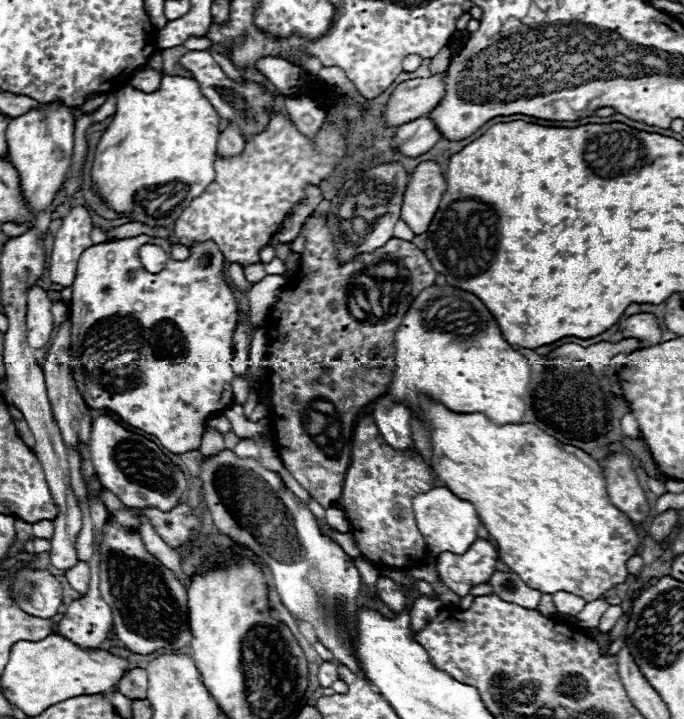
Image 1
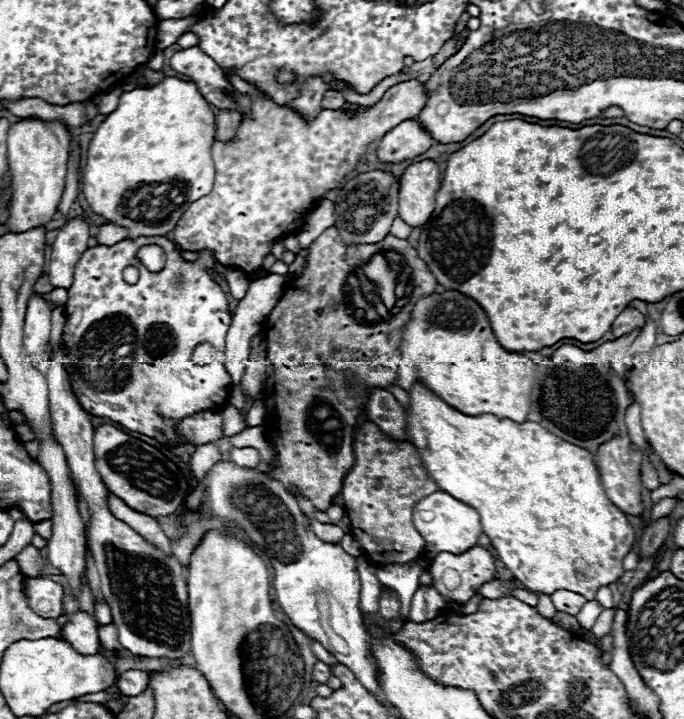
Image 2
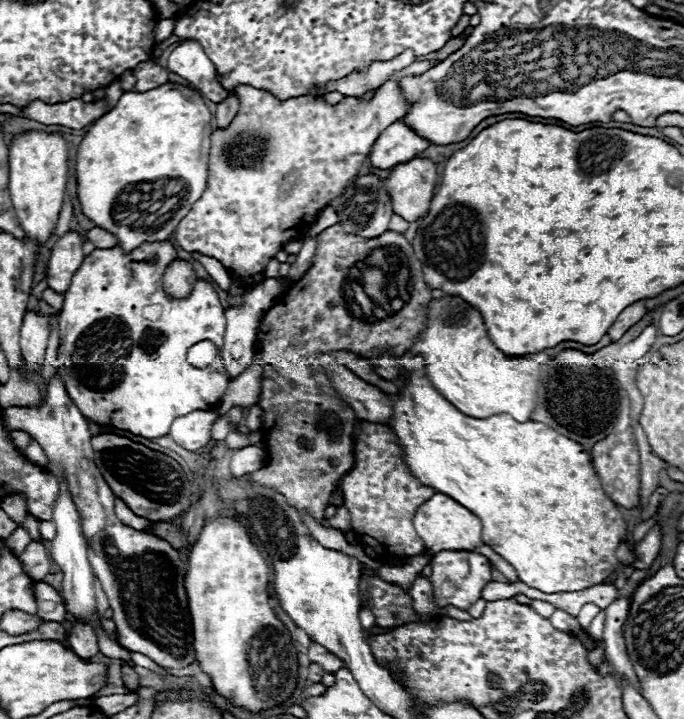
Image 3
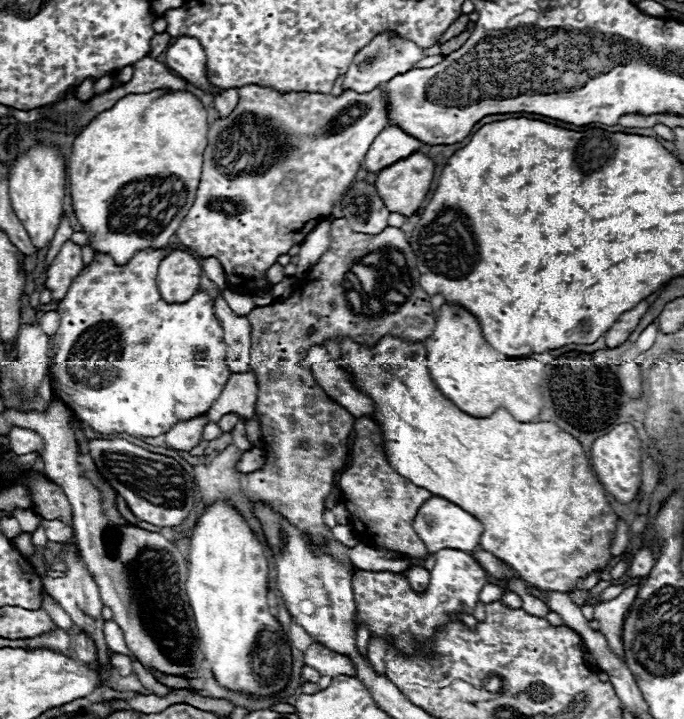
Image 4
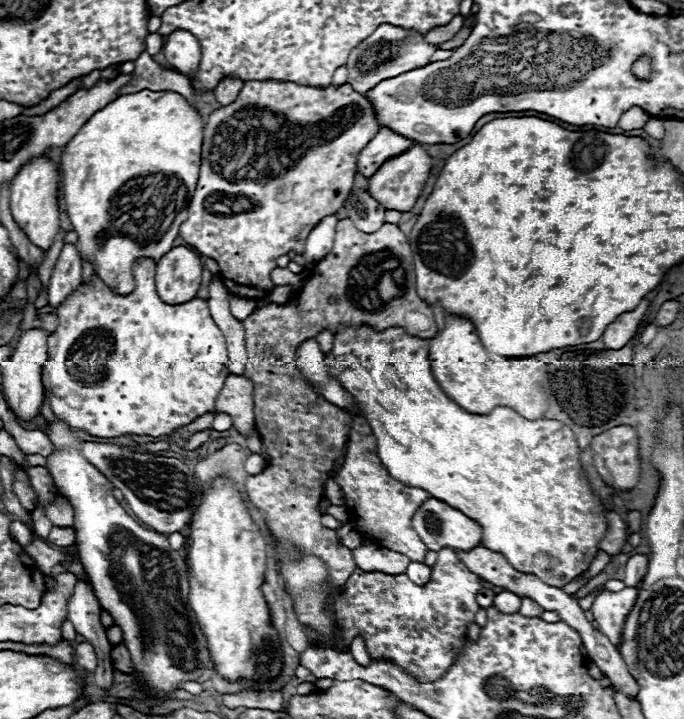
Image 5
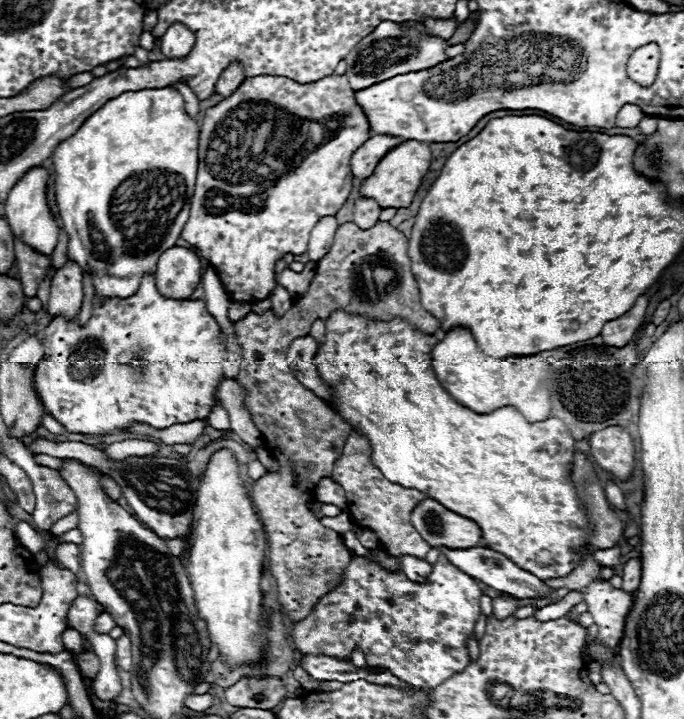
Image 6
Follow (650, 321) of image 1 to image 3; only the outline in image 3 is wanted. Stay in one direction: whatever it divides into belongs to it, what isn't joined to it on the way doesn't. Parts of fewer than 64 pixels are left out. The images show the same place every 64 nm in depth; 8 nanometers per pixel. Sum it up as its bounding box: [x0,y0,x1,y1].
[608,300,646,342]

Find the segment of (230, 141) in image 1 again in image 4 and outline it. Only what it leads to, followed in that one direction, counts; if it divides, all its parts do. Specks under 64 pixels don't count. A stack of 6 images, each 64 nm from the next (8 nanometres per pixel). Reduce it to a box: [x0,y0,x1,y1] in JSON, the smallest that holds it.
[214,88,238,116]

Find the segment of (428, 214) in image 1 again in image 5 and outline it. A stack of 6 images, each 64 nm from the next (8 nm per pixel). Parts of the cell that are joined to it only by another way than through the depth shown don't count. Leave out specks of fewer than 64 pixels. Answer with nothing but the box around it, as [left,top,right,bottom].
[368,144,432,212]

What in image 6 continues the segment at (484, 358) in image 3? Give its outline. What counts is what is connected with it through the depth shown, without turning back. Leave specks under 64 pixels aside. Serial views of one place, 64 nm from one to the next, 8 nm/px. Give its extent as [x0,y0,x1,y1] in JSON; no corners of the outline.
[430,328,552,422]

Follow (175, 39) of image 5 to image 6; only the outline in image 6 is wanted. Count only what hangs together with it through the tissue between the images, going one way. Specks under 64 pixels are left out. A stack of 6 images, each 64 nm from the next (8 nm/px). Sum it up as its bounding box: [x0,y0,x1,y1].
[160,22,194,58]

